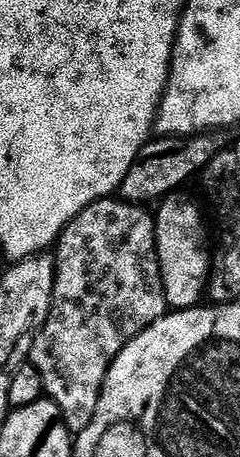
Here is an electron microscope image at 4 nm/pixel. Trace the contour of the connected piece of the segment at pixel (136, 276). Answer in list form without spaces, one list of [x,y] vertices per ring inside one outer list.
[[[103,199],[94,202],[93,205],[72,219],[72,223],[62,232],[61,237],[56,242],[56,256],[54,257],[54,305],[50,308],[50,314],[43,325],[41,333],[34,338],[29,350],[28,361],[37,369],[42,377],[42,388],[45,396],[50,398],[58,405],[63,420],[70,428],[71,434],[77,435],[83,433],[92,423],[96,411],[98,410],[98,400],[102,397],[102,388],[106,383],[106,376],[112,367],[114,360],[120,355],[120,351],[131,339],[139,337],[140,334],[154,325],[160,318],[165,317],[168,312],[165,287],[162,283],[161,267],[157,255],[157,227],[155,225],[155,214],[146,210],[138,203],[131,203],[129,200],[114,201],[118,199]]]

